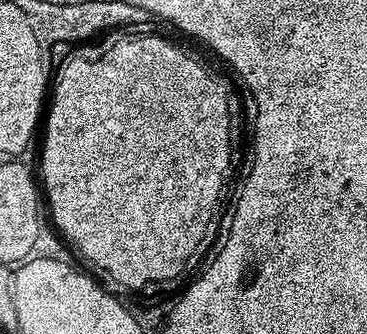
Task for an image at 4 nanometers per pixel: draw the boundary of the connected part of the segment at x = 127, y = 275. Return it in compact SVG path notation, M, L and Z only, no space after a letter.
M126 28L108 31L98 39L80 43L74 46L68 52L71 54L60 63L59 70L55 73L55 89L53 85L49 93L49 104L45 109L47 130L43 133L43 154L39 157L37 173L41 178L41 189L45 194L49 220L56 234L68 246L75 245L76 251L93 268L100 269L107 276L106 284L116 294L140 293L143 297L151 297L158 289L174 294L175 285L186 286L206 266L216 252L221 238L227 234L231 226L237 186L240 184L241 170L244 168L243 105L231 86L230 76L227 78L214 73L205 62L198 61L181 46L174 45L155 33L127 32Z

